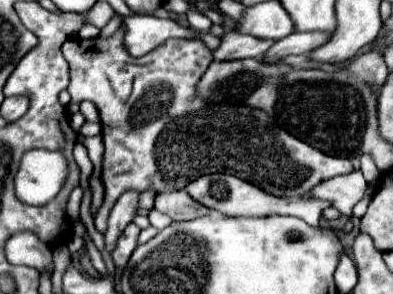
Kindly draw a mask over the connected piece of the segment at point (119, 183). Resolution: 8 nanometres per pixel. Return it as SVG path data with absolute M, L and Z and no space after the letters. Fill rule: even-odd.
M119 29L113 37L109 38L98 36L87 41L67 39L61 49L63 49L63 57L71 67L71 81L67 87L71 102L95 103L103 125L105 155L103 155L101 181L105 185L105 201L95 217L95 227L99 233L105 233L111 207L115 205L119 195L129 189L145 191L147 187L155 187L157 191L175 191L175 189L185 189L189 181L201 175L221 171L221 173L235 175L247 183L253 183L273 197L295 199L307 195L317 183L329 177L347 175L353 171L349 159L325 155L319 149L311 147L309 143L293 137L291 133L281 129L273 121L273 117L269 117L263 109L249 109L247 105L209 103L203 97L197 97L197 81L205 73L207 65L213 61L213 55L203 41L169 39L155 51L147 53L145 57L135 58L125 53L123 29ZM179 173L181 173L181 185L175 185L175 175Z

